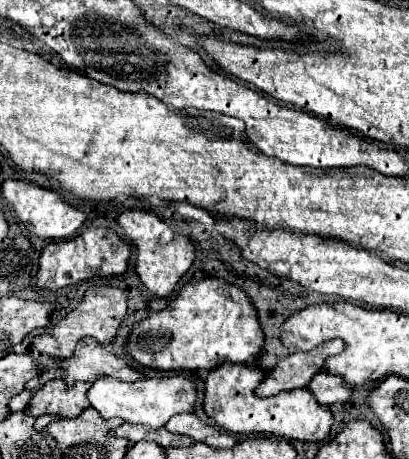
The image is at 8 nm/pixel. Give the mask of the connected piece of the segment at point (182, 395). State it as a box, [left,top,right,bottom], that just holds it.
[87,375,195,429]

